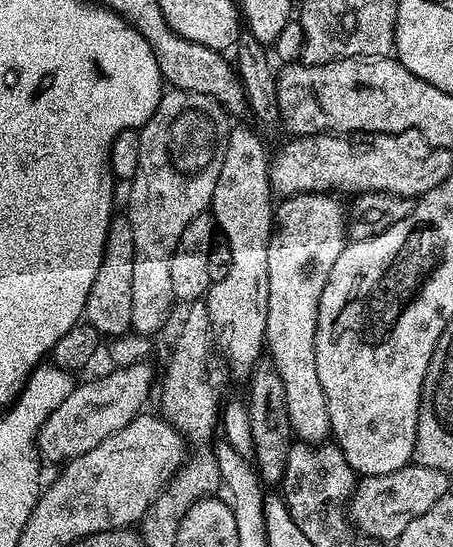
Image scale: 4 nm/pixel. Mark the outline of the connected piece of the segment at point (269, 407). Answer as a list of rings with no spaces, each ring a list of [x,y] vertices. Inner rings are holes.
[[[262,359],[253,366],[247,380],[249,380],[247,408],[251,423],[251,438],[254,439],[251,457],[260,480],[266,486],[269,484],[277,487],[285,477],[289,446],[295,441],[291,419],[287,415],[287,394],[283,392],[283,379],[279,379],[279,371],[272,361]]]

